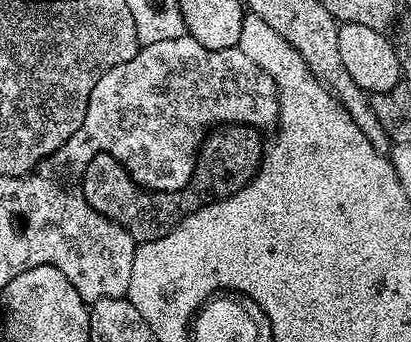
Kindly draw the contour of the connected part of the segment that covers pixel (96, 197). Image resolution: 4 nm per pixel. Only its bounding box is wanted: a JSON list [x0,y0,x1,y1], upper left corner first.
[82,125,264,243]

